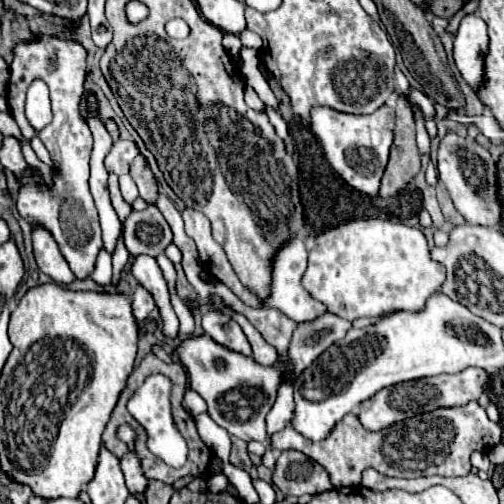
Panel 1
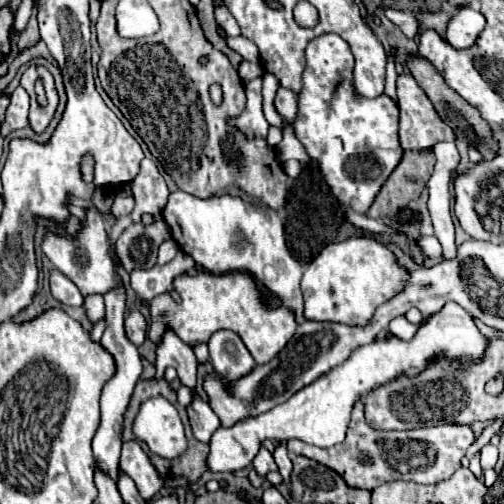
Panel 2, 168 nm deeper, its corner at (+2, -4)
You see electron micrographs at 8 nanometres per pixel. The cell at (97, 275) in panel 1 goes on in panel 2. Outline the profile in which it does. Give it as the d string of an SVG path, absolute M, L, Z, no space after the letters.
M99 294L87 296L87 298L85 298L85 310L87 310L87 316L89 316L91 324L97 324L97 322L99 322L99 320L105 316L103 296L99 296Z

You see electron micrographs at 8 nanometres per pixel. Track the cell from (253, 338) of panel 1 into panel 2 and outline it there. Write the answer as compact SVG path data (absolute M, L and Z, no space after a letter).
M197 272L195 276L181 274L173 280L173 290L175 298L165 292L151 300L151 326L147 334L155 346L159 346L159 340L163 340L167 330L173 330L173 334L187 346L207 344L217 330L233 330L239 334L255 362L267 364L287 346L297 330L291 308L279 306L271 310L265 304L255 278L247 272L231 272L221 276L211 272Z

